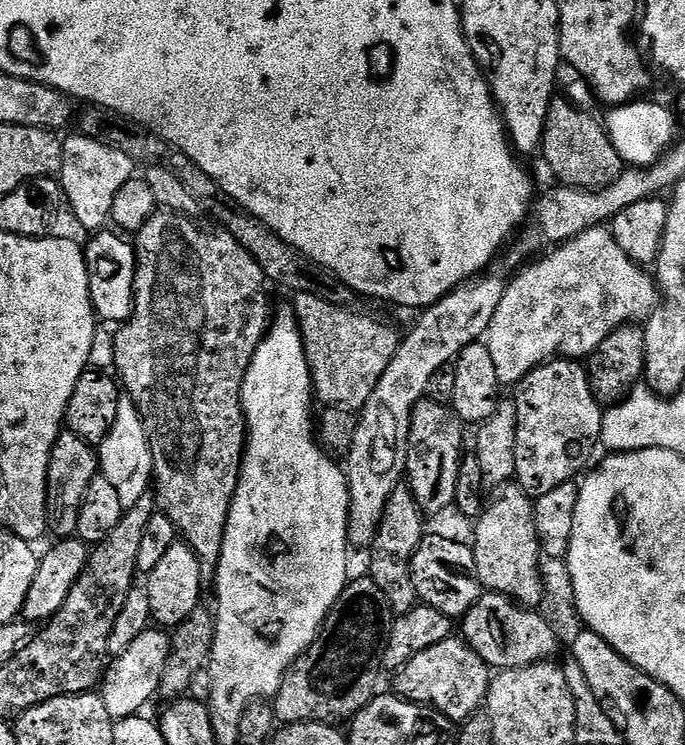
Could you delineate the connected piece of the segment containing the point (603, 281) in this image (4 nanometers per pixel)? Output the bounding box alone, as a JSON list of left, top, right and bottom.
[486,226,658,386]

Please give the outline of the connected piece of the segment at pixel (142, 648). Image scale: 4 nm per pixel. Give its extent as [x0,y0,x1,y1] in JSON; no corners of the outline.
[98,628,170,721]

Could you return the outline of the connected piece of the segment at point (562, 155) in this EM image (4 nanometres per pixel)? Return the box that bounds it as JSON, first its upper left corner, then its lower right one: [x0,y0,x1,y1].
[542,102,622,190]

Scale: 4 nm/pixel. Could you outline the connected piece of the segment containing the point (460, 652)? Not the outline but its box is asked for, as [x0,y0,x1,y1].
[394,638,490,722]

